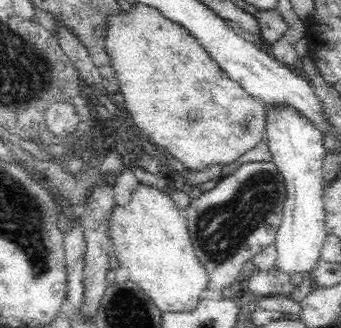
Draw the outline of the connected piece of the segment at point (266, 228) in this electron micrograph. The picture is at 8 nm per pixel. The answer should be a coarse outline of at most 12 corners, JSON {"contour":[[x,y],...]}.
{"contour":[[271,160],[243,163],[184,214],[208,288],[274,244]]}

